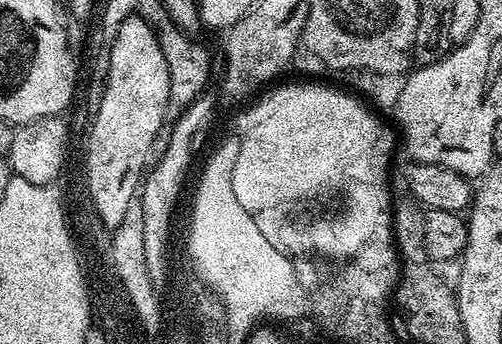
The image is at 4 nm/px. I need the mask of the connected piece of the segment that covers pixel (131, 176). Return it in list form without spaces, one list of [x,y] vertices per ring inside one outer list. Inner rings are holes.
[[[133,16],[121,22],[110,47],[108,77],[105,80],[100,107],[94,113],[92,125],[88,130],[91,147],[86,155],[86,167],[88,166],[88,194],[92,197],[89,198],[90,205],[100,213],[100,219],[105,226],[115,228],[122,224],[126,208],[137,197],[138,187],[146,174],[144,161],[147,160],[148,153],[164,126],[170,76],[166,68],[166,56],[162,56],[156,32],[145,18]]]

